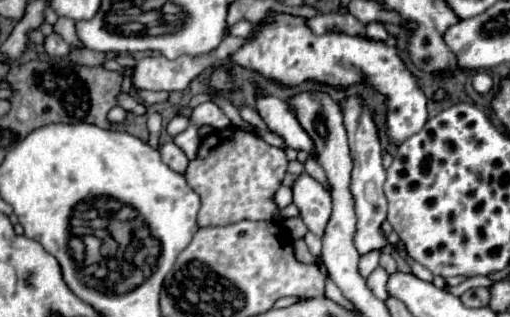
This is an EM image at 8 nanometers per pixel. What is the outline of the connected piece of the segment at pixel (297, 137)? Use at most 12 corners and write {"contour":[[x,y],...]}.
{"contour":[[259,97],[259,115],[289,147],[313,153],[313,141],[277,97]]}

